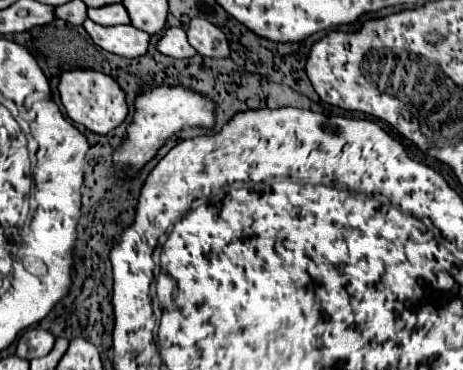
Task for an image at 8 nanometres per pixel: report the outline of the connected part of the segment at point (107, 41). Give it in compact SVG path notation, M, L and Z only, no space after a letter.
M85 20L83 28L87 30L87 34L97 46L117 56L139 58L147 52L147 46L149 46L149 34L143 30L137 30L131 24L109 28L109 26L99 26L91 20Z

